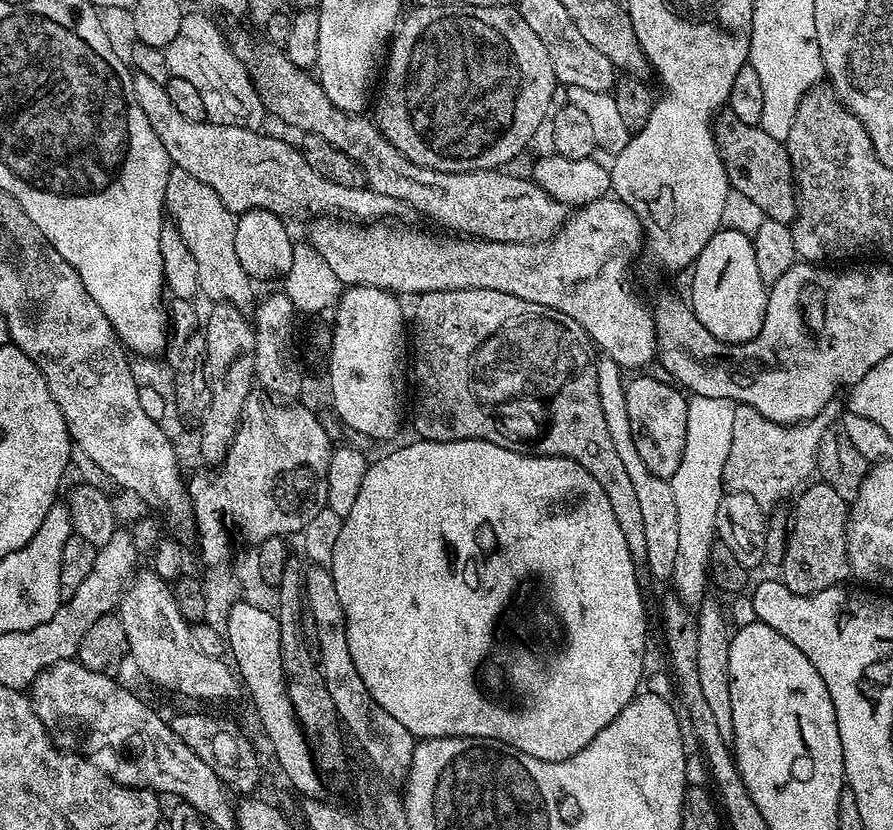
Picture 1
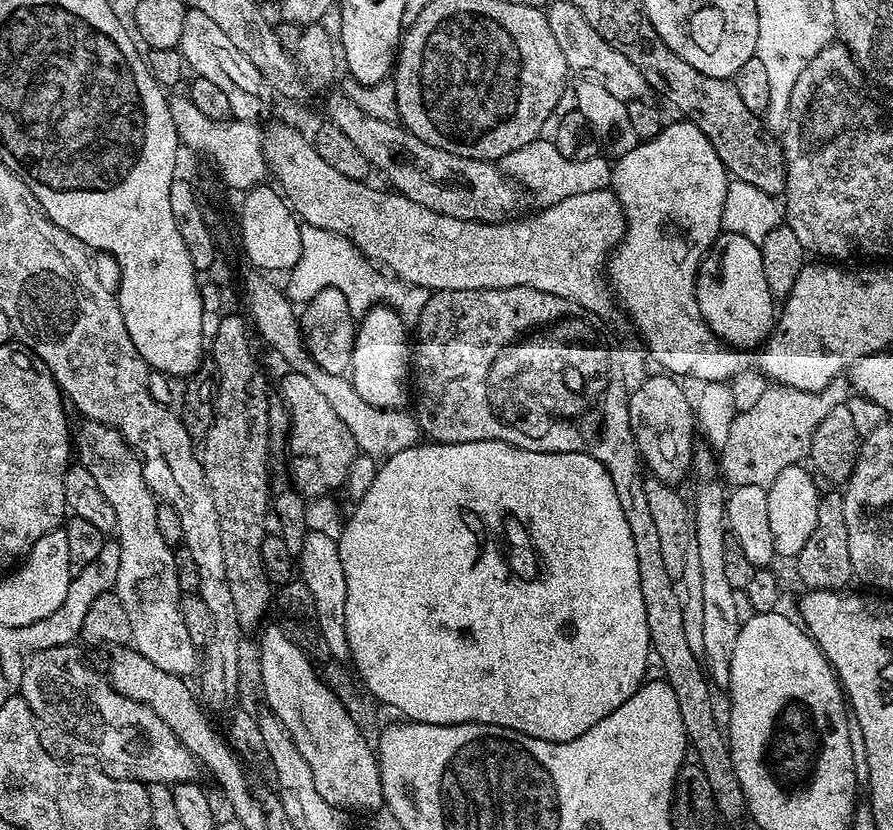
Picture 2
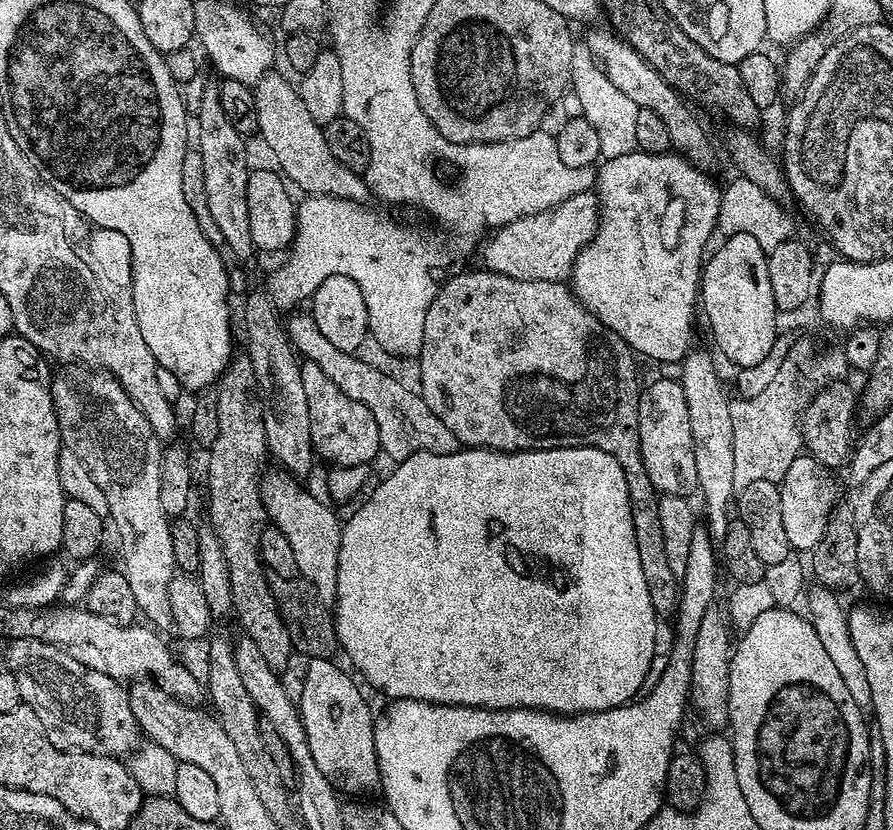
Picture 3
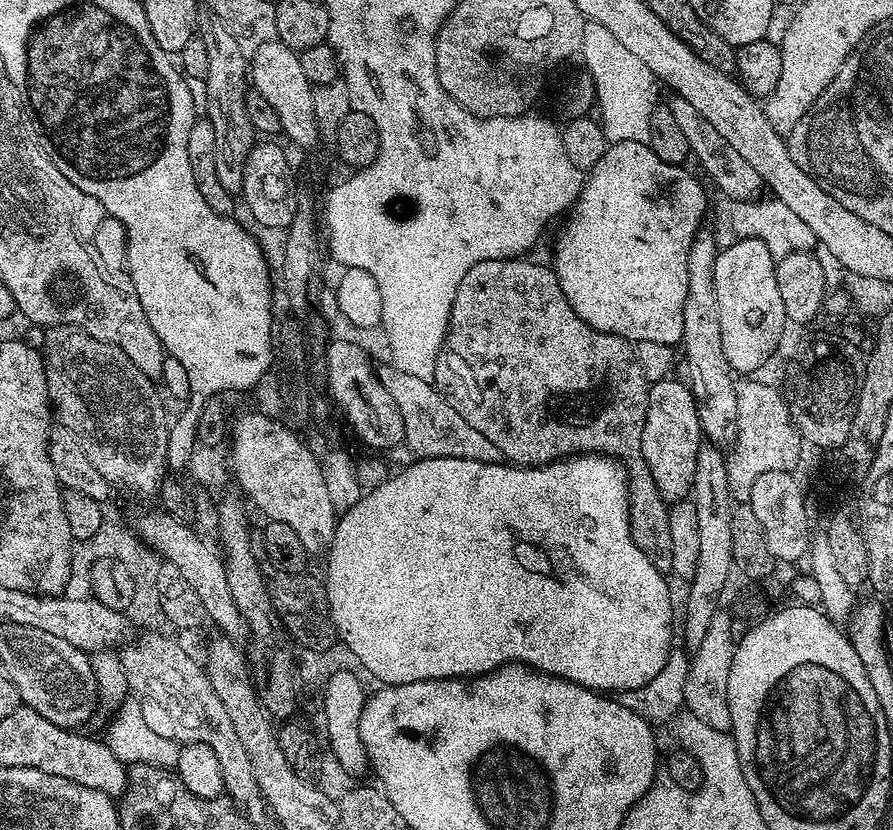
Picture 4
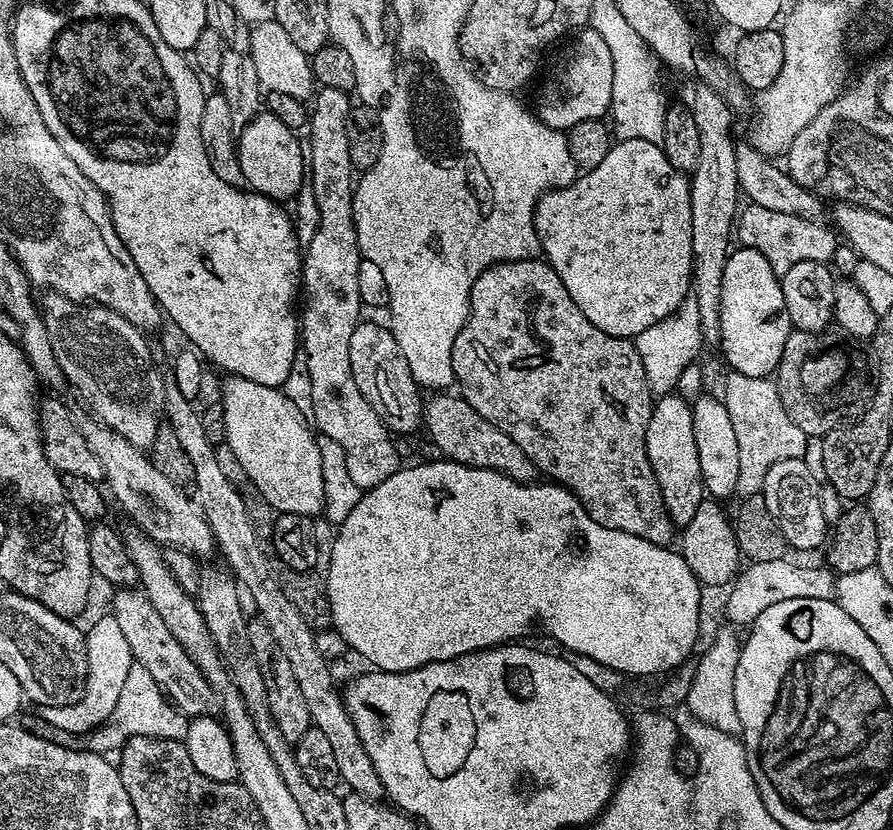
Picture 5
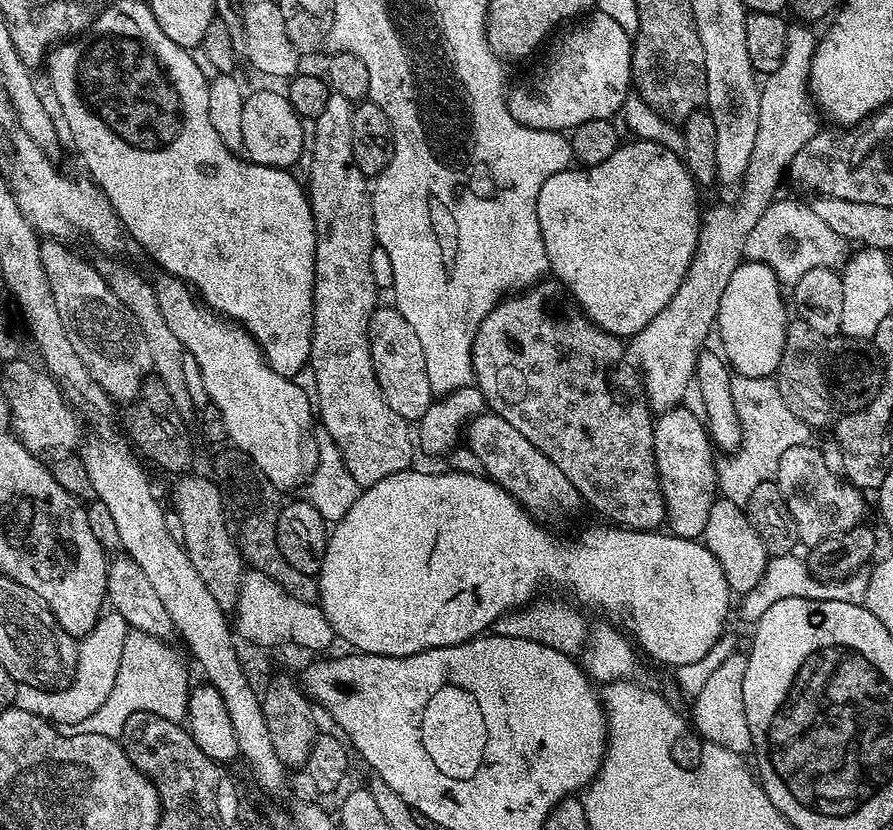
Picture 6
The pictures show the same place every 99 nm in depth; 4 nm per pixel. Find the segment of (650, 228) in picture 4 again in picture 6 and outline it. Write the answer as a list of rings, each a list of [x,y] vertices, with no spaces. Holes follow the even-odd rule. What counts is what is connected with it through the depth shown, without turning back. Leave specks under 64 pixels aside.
[[[633,139],[631,143],[621,143],[620,147],[614,150],[614,154],[610,154],[610,158],[606,158],[606,162],[598,162],[598,166],[589,168],[569,166],[564,171],[546,178],[546,182],[542,182],[542,190],[536,199],[538,226],[542,230],[542,242],[546,246],[551,275],[568,289],[572,299],[580,305],[584,315],[592,323],[597,324],[604,332],[621,338],[637,336],[650,322],[650,318],[654,318],[654,314],[658,314],[658,310],[662,310],[662,306],[666,306],[666,302],[670,302],[670,298],[674,298],[692,261],[702,219],[702,207],[700,208],[699,202],[696,201],[698,185],[688,173],[683,159],[658,142]]]

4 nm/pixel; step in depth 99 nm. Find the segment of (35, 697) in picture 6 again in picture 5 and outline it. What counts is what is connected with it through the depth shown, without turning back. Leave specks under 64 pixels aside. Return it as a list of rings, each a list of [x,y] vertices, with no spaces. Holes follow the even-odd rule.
[[[104,614],[101,620],[93,622],[92,629],[87,629],[84,645],[88,659],[88,673],[86,674],[86,690],[82,698],[76,704],[61,708],[46,708],[42,712],[43,723],[73,734],[87,734],[92,729],[105,724],[110,714],[114,714],[114,706],[118,706],[118,698],[122,694],[126,674],[130,674],[134,663],[130,642],[126,642],[126,634],[122,634],[118,622],[110,614]]]

